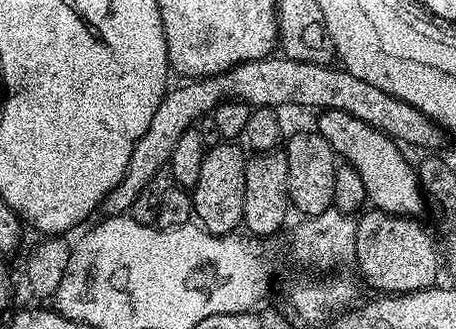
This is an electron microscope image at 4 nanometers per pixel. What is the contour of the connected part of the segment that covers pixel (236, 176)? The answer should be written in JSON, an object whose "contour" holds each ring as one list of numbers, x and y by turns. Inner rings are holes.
{"contour":[[221,140,216,146,210,147,201,160,201,172,197,184,191,190,191,202,195,205,194,217,198,225,211,234,235,234,243,226,245,212,245,168,248,155,242,145,231,140]]}

